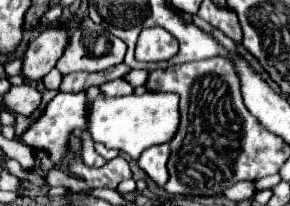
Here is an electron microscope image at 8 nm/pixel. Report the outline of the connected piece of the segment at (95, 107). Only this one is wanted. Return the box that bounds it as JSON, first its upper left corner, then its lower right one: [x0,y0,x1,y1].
[83,87,179,159]

